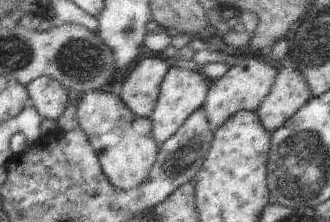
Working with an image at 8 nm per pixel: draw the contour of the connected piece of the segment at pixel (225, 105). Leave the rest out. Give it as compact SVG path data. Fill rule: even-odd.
M240 58L234 67L230 67L228 72L208 89L203 107L210 132L215 133L221 124L224 124L237 112L256 111L264 102L266 95L272 90L278 72L278 69L266 64L262 59Z

